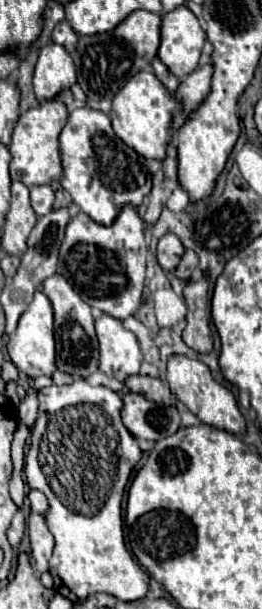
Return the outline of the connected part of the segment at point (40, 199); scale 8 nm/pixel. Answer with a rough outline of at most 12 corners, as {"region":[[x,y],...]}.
{"region":[[49,185],[31,187],[31,207],[47,215],[53,207]]}

